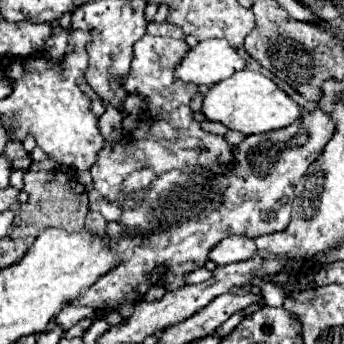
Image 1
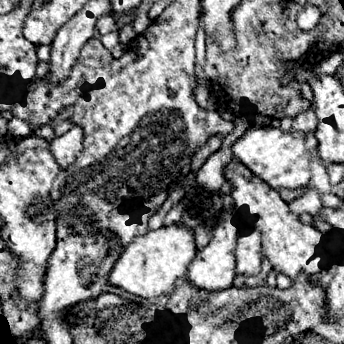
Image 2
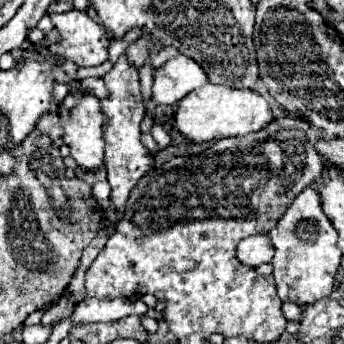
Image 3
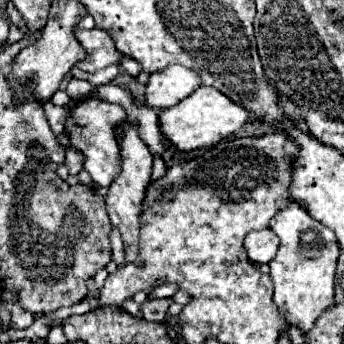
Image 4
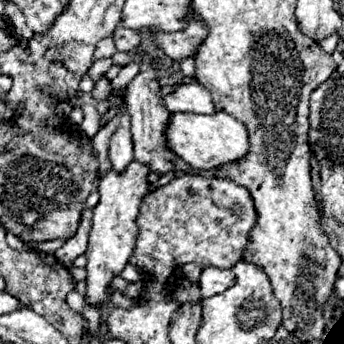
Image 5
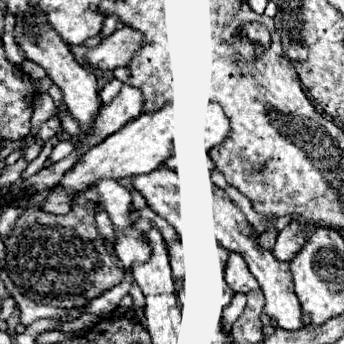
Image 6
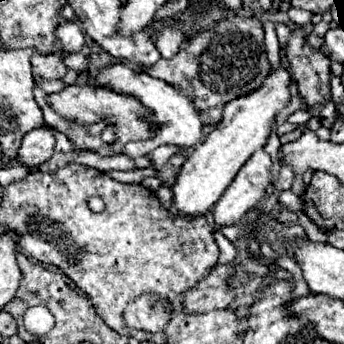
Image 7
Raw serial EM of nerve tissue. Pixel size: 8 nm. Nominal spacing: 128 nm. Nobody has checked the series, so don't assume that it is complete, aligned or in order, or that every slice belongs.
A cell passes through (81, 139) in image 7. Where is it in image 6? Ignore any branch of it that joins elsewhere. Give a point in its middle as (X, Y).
(168, 197)

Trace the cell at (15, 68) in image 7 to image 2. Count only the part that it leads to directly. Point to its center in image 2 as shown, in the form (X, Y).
(19, 173)

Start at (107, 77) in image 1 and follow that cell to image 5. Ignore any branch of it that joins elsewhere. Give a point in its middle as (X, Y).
(112, 242)

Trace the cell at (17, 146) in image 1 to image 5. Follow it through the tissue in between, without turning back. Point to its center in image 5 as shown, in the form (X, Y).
(97, 71)

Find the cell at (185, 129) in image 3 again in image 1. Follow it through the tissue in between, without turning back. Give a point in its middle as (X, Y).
(248, 104)

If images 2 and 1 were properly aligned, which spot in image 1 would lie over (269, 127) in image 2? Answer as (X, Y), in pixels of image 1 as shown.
(66, 156)

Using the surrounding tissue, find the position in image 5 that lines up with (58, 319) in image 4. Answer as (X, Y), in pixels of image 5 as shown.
(0, 241)

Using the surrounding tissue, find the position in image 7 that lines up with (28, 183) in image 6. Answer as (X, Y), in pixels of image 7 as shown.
(283, 125)

